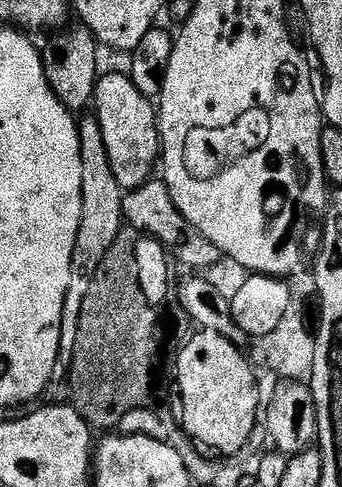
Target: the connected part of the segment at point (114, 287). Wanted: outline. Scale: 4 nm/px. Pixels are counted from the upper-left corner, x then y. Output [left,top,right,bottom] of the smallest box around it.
[70,228,169,430]

